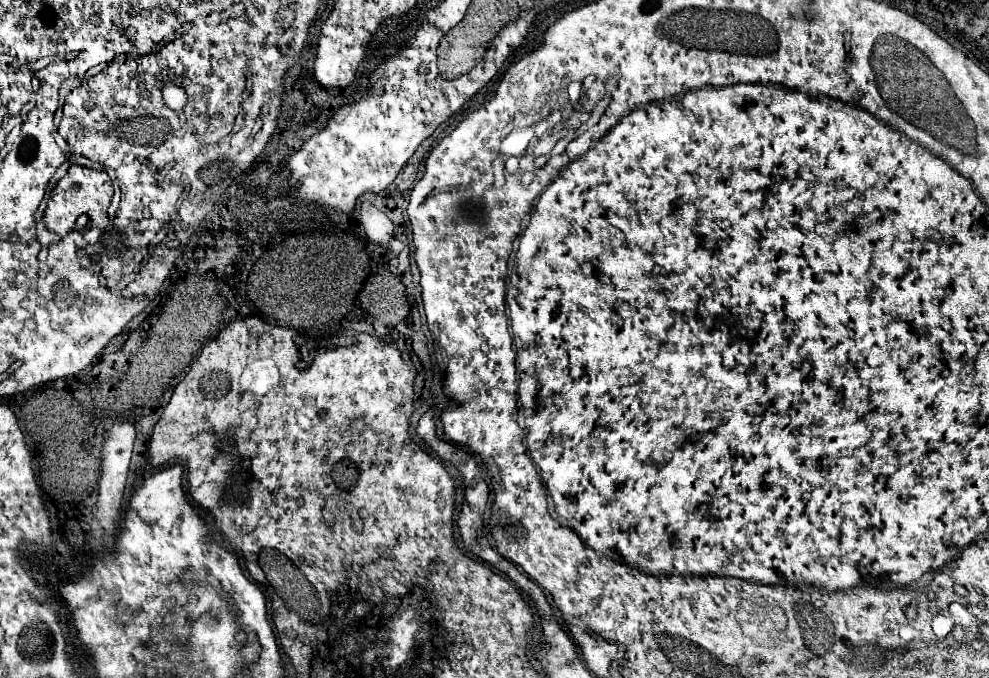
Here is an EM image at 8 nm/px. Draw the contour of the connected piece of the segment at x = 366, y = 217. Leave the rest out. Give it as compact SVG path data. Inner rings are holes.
M363 202L361 204L361 222L365 228L365 234L375 244L387 244L393 236L393 224L391 220L379 212L373 204Z

